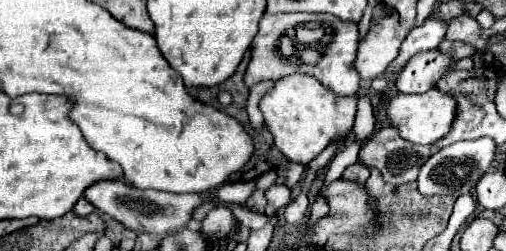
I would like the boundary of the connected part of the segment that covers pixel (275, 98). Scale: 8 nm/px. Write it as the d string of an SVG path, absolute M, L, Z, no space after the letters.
M291 75L279 79L259 101L265 127L273 135L275 147L291 161L311 163L335 137L349 135L355 119L357 97L337 97L309 75Z

